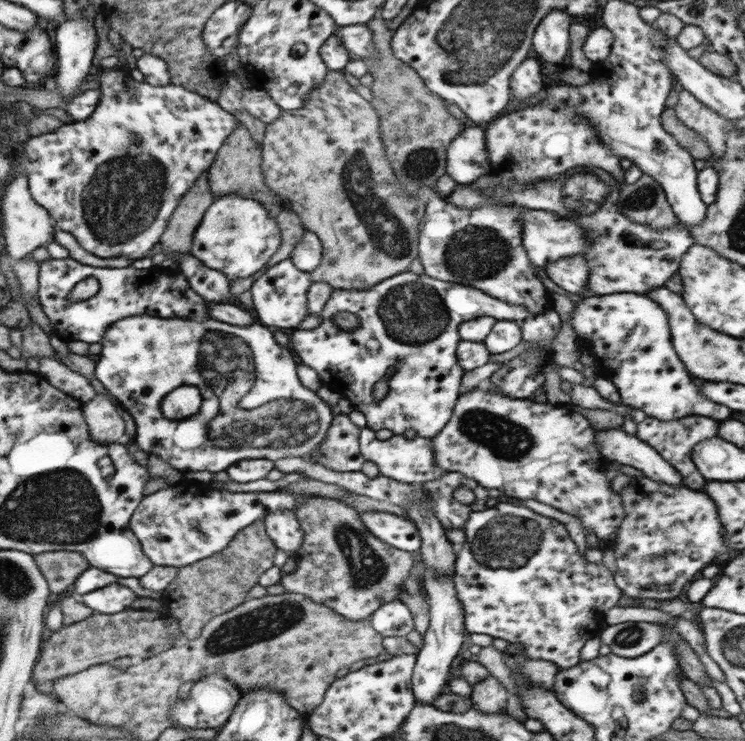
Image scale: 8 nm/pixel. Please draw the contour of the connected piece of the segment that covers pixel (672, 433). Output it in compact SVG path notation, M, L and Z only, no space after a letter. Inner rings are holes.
M647 416L642 422L637 424L636 436L649 444L659 456L678 471L682 476L682 484L694 491L704 491L706 479L698 474L696 466L692 461L691 454L698 442L717 436L719 421L708 418L707 416L688 416L672 421L658 420Z

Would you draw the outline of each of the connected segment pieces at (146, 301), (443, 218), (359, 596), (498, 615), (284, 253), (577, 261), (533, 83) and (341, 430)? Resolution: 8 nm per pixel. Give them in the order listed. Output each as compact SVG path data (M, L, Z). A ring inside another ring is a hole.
M49 259L39 264L39 287L37 296L44 314L48 316L54 333L64 342L84 341L89 345L101 342L108 328L118 320L139 314L166 318L210 319L209 302L190 288L182 272L171 272L160 265L147 269L137 269L133 265L126 268L110 268L106 264L88 266L72 259ZM94 276L100 288L96 295L84 301L68 303L66 296L84 278Z
M423 186L417 196L425 203L425 216L419 222L418 258L426 275L438 280L455 282L482 290L488 296L525 306L530 314L540 314L552 308L552 301L545 284L535 273L535 265L530 262L523 245L522 221L519 219L527 209L516 205L482 205L475 209L460 208L446 202L432 187Z
M310 496L295 509L304 538L297 550L296 570L285 574L280 584L286 592L297 593L310 598L313 602L334 609L338 614L351 621L368 619L382 604L398 600L405 578L410 574L415 553L398 550L374 537L360 521L360 514L354 506L329 497Z
M501 502L481 512L472 512L464 524L466 540L455 558L453 573L467 632L521 644L528 658L549 660L559 670L578 664L584 643L598 637L606 624L604 612L616 607L623 594L602 562L595 565L580 555L568 531L558 520L536 514L523 505Z
M287 206L276 217L278 227L280 228L281 246L280 249L272 255L265 266L272 267L282 260L290 259L290 255L296 244L302 239L306 229L301 223L299 215Z
M582 255L551 262L545 267L548 276L566 292L578 294L589 284L589 266Z
M530 54L514 69L510 77L512 101L522 104L522 100L532 98L546 85L542 74L543 63Z
M347 414L335 415L318 450L312 450L312 463L336 472L358 472L366 460L362 457L359 436L361 428L350 421Z

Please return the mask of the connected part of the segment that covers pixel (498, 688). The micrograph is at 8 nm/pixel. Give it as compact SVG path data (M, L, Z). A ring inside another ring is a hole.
M488 675L473 686L470 699L473 708L486 714L496 714L506 710L507 688L495 677Z

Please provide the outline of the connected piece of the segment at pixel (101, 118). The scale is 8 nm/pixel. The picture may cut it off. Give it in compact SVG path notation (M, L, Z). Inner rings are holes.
M106 68L106 73L104 73L103 75L96 76L96 73L94 72L92 77L96 77L99 79L100 87L98 88L98 90L101 92L101 101L100 103L98 103L93 115L91 115L86 121L63 124L62 127L59 127L58 129L50 133L45 133L38 136L29 136L25 142L26 145L24 146L24 153L22 154L22 157L20 157L18 160L16 159L15 167L17 168L19 174L27 174L27 177L29 178L30 192L33 196L33 199L37 201L38 204L41 204L45 209L49 210L50 216L52 216L52 220L54 220L54 222L56 223L56 227L63 232L68 232L72 234L72 236L74 236L74 238L77 240L77 243L80 245L80 248L84 249L85 252L96 256L101 262L107 262L111 258L128 258L136 260L142 259L144 257L150 257L150 252L153 252L153 248L157 246L156 244L161 242L162 233L166 230L171 214L174 212L176 206L178 206L180 199L184 196L184 194L186 194L186 192L189 191L189 188L194 184L194 181L203 172L208 172L208 170L210 170L218 149L222 146L222 144L224 144L226 138L228 138L228 136L232 134L232 131L236 128L238 121L232 113L228 113L226 112L226 110L222 110L222 108L220 108L216 101L212 101L208 97L202 96L201 93L196 93L191 89L184 88L182 85L175 85L174 83L170 82L168 85L158 86L148 84L146 81L136 81L133 80L133 76L128 69Z

